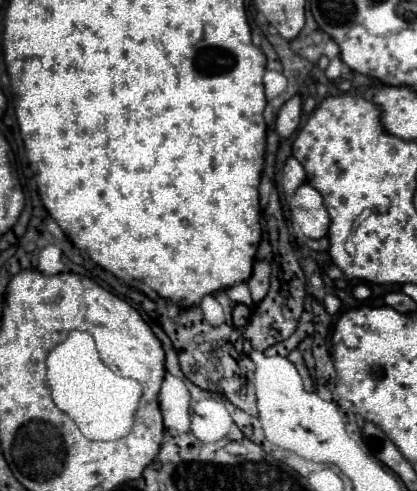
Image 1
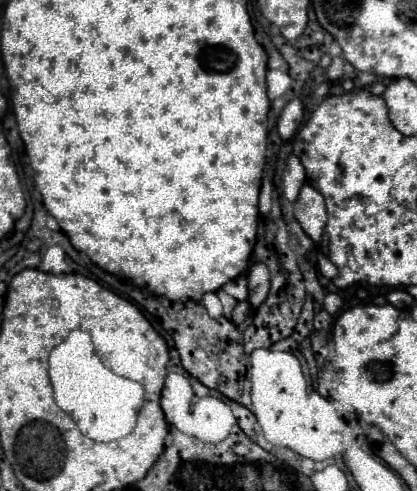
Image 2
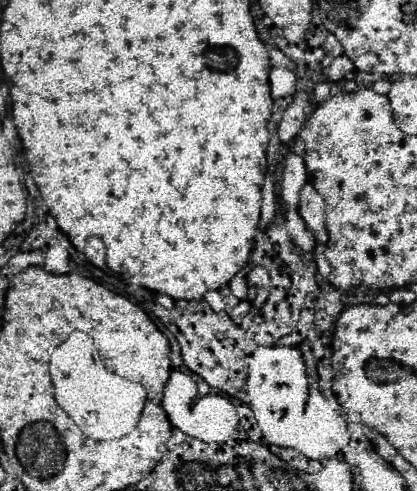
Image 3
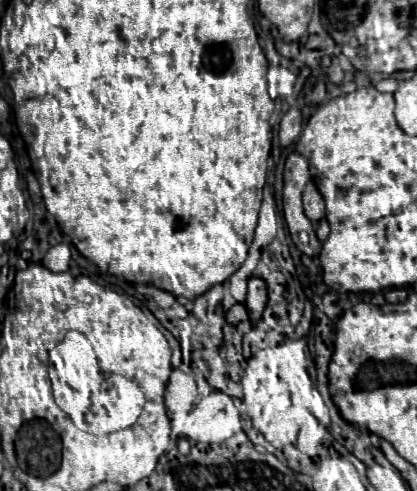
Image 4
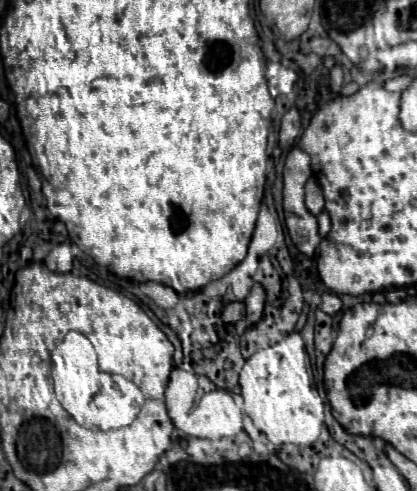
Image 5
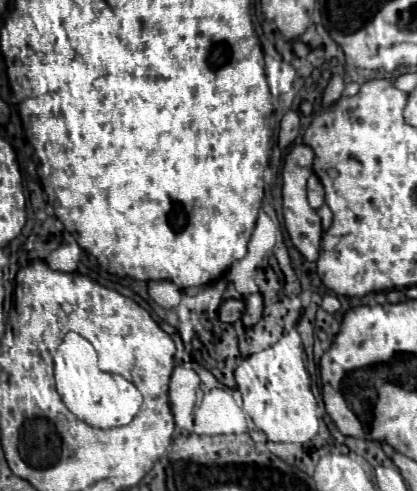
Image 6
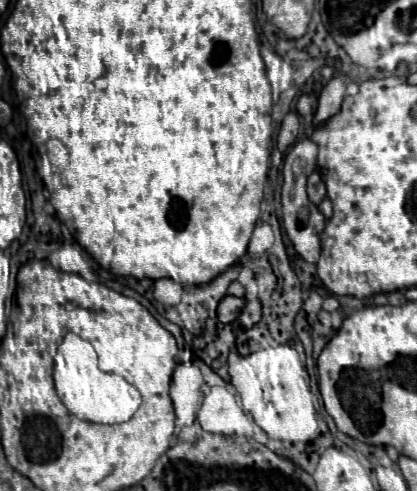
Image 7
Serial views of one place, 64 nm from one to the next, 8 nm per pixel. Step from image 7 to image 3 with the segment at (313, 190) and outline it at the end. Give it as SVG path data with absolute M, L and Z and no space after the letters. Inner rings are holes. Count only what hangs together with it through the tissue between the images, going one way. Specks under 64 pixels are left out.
M306 184L300 192L300 204L296 206L296 210L300 212L300 218L304 220L306 228L316 234L316 230L320 230L326 222L326 202L322 198L320 192L316 192L310 184Z

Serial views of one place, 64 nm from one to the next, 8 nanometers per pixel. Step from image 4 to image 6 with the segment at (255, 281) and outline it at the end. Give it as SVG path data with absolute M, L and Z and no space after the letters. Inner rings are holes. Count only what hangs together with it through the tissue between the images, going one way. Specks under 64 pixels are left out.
M250 294L246 300L246 312L242 316L244 326L254 326L262 318L262 294Z

